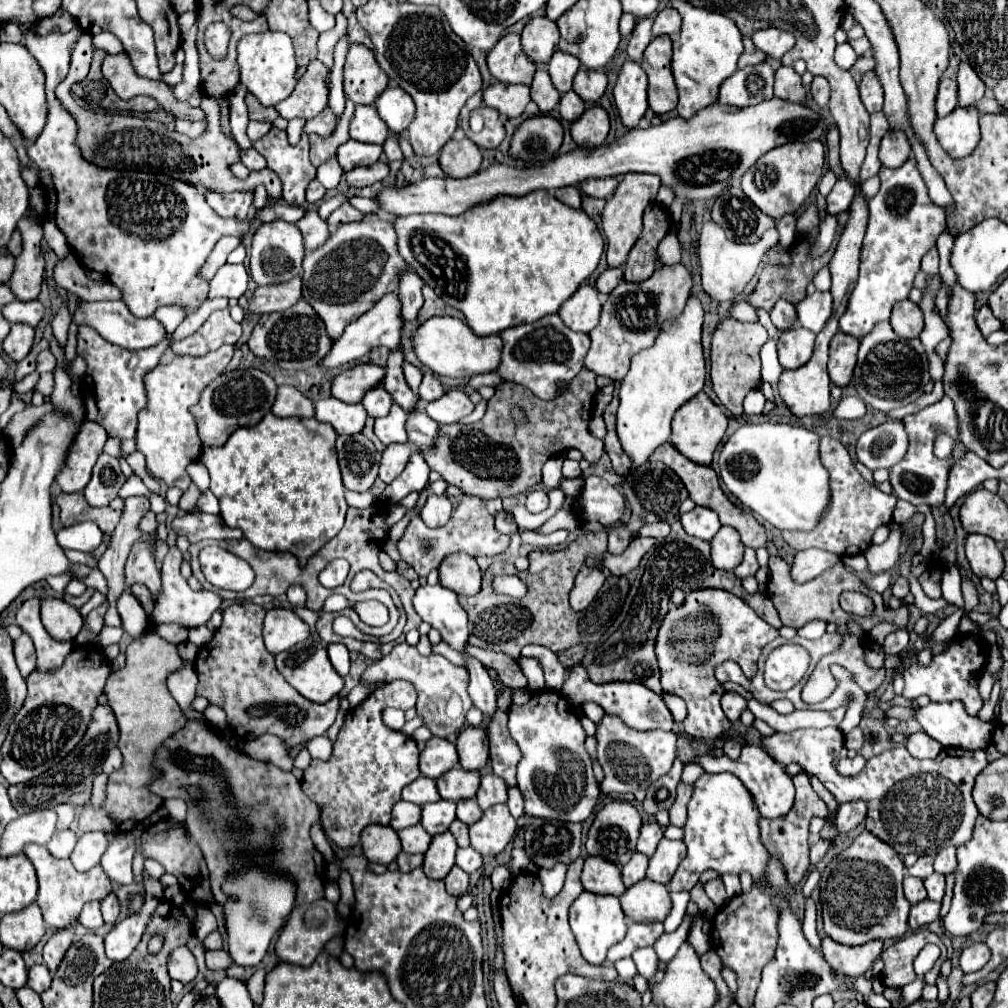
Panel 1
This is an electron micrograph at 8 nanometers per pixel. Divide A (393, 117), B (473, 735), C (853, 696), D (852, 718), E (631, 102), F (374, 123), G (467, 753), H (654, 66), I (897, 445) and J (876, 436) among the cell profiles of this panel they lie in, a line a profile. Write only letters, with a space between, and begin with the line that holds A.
A
B G
C D
E
F
H
I J

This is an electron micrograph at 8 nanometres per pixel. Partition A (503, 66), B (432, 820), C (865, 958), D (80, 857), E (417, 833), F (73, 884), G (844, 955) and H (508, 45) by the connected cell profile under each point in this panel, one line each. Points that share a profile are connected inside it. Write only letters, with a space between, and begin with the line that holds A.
A H
B
C G
D
E
F

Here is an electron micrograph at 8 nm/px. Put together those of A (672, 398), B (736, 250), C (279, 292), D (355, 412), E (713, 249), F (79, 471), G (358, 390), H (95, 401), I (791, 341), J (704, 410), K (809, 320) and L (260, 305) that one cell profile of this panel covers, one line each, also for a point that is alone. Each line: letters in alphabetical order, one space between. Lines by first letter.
A
B E
C L
D
F
G
H
I
J
K

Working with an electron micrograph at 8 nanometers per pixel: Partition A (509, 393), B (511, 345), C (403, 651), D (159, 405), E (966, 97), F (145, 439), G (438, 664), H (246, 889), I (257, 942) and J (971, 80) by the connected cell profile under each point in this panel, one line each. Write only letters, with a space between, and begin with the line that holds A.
A
B
C G
D F
E J
H I

